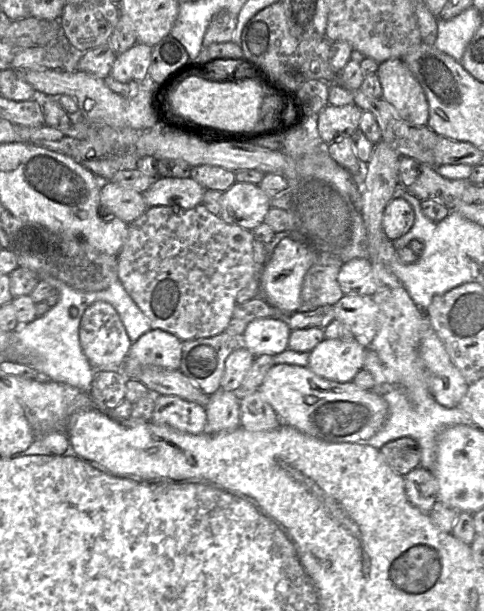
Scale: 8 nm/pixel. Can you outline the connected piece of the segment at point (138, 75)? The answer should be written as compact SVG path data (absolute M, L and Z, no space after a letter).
M137 42L129 50L116 57L110 76L122 83L145 81L148 79L151 53L151 46Z

